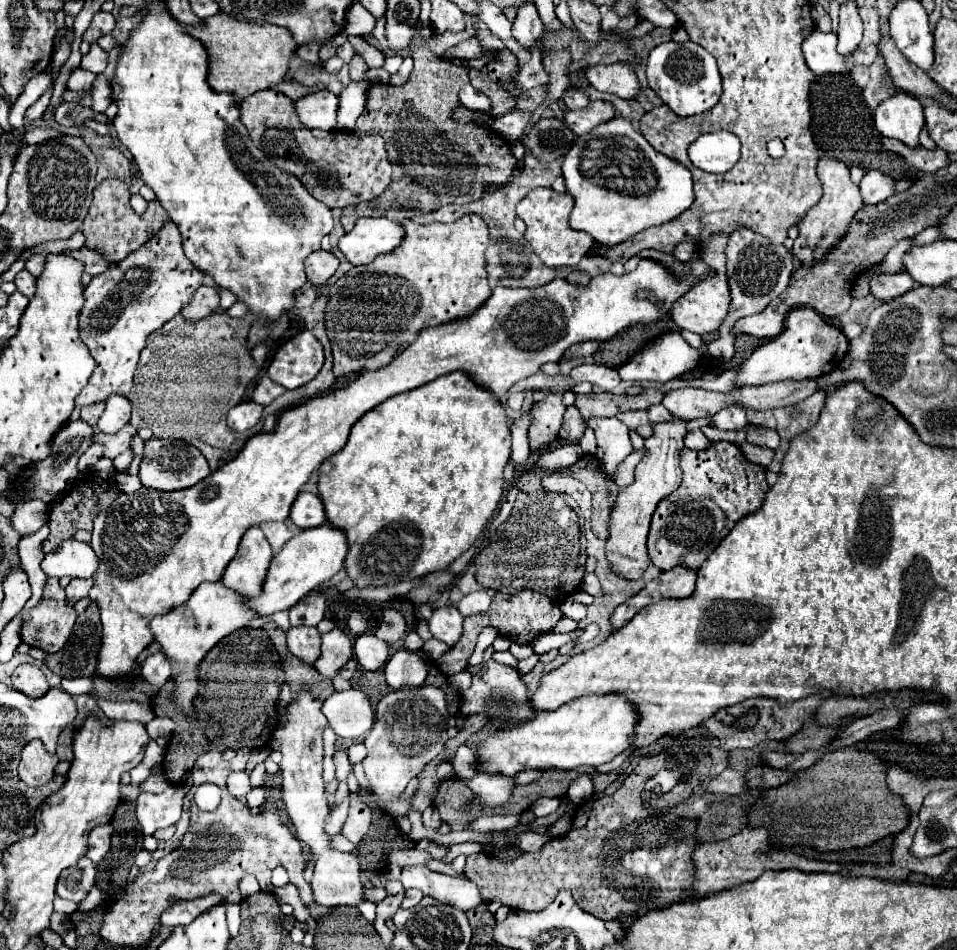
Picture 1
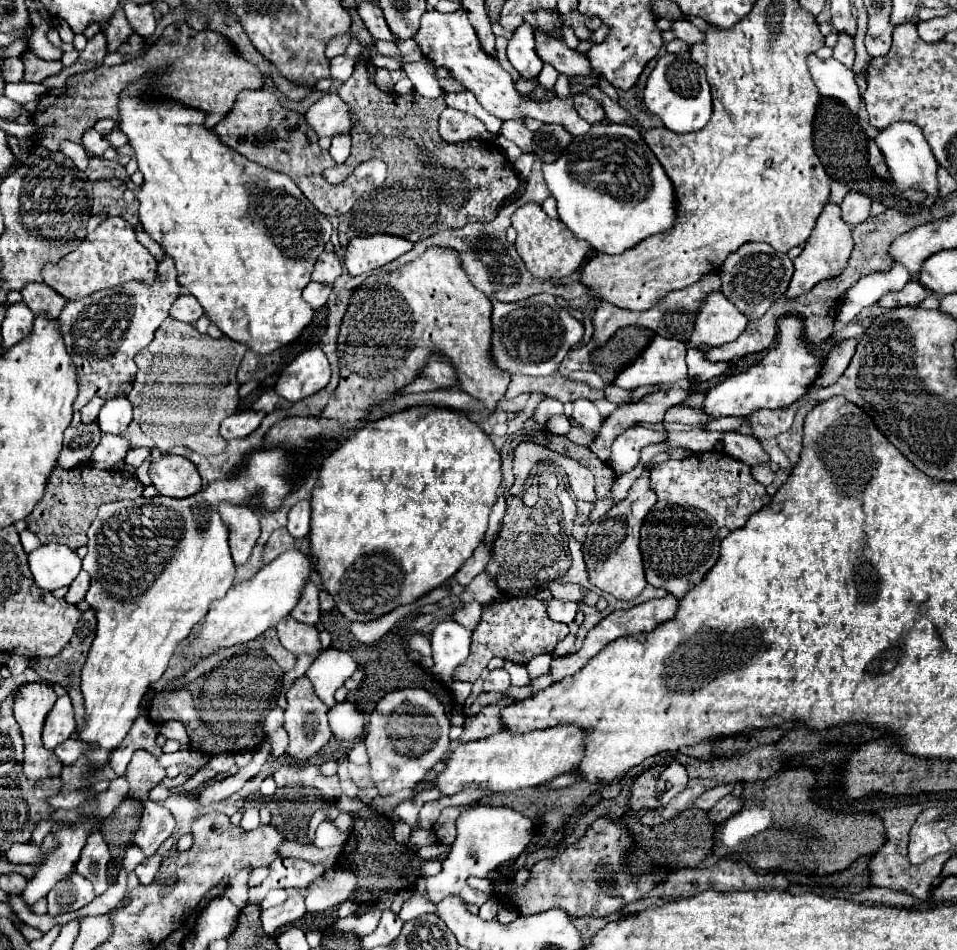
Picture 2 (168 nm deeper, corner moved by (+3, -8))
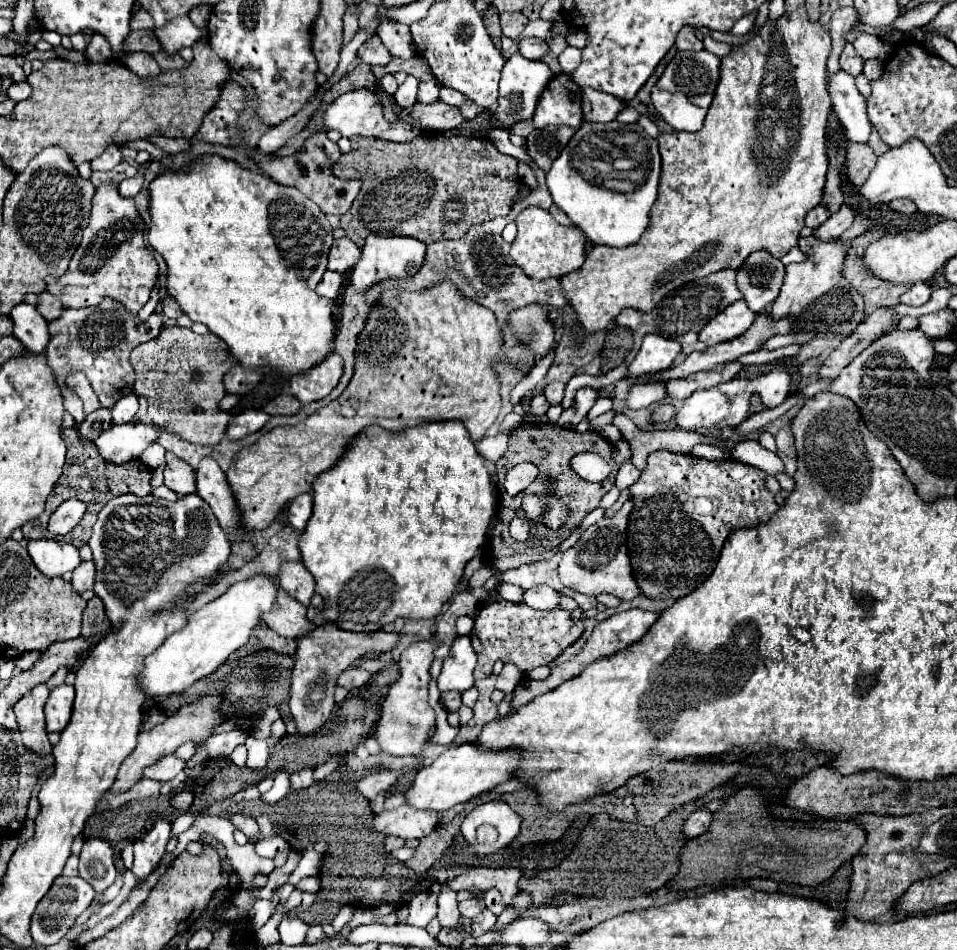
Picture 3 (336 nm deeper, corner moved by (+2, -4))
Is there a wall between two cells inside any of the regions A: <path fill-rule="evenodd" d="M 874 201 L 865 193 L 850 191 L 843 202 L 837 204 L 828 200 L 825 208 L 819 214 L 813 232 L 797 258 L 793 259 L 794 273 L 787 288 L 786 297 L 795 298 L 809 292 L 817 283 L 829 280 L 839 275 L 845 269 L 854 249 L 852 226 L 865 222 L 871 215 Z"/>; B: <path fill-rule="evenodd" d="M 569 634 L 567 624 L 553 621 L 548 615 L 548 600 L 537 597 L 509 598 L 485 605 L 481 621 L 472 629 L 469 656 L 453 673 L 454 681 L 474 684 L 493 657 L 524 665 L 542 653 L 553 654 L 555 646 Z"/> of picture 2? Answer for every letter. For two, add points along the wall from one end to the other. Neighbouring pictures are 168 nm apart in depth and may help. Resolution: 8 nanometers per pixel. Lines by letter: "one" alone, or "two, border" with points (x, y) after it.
A: two, border (840, 204), (841, 217), (852, 225)
B: one

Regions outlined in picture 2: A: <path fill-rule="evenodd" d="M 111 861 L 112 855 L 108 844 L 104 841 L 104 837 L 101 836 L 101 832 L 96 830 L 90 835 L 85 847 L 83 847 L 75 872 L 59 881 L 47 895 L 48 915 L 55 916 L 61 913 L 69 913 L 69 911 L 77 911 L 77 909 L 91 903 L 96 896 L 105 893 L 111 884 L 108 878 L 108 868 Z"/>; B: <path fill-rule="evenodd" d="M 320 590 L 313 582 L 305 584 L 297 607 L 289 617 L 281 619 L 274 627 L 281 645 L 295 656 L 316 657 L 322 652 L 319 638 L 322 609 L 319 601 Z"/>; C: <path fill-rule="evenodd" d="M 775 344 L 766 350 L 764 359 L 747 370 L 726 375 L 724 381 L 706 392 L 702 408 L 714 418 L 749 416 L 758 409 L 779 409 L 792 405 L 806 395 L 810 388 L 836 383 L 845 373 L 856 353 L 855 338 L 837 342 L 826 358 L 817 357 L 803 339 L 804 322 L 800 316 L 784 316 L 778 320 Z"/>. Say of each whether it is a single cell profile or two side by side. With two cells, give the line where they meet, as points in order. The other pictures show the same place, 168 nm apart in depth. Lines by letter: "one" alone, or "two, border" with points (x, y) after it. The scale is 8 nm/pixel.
A: two, border (75, 872), (78, 872), (90, 882), (96, 895)
B: two, border (290, 616), (299, 622), (318, 626)
C: two, border (824, 358), (823, 366), (812, 387)

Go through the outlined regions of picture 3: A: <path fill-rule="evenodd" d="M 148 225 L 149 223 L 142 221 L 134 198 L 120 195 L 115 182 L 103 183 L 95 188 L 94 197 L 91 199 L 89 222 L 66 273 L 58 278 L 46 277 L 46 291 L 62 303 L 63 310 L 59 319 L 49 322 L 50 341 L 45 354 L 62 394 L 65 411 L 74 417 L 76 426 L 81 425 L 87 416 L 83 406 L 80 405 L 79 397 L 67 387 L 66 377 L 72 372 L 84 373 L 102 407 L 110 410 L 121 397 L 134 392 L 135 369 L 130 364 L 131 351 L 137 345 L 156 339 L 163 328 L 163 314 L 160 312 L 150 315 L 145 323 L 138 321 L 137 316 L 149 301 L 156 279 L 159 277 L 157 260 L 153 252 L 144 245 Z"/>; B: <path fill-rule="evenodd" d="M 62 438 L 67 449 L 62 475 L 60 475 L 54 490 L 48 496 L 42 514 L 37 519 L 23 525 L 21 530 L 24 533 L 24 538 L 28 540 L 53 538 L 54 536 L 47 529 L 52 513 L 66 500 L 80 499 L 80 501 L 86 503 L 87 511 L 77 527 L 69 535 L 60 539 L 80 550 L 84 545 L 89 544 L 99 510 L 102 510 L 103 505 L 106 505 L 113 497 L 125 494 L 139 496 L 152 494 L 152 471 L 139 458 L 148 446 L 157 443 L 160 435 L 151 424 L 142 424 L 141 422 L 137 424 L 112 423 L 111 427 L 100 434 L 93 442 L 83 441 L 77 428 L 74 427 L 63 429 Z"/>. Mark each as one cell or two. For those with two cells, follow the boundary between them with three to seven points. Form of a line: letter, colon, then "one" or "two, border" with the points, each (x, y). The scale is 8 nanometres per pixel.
A: two, border (63, 308), (95, 306), (108, 297), (117, 300), (127, 312), (136, 315)
B: two, border (93, 442), (97, 453), (105, 460), (117, 463), (138, 460)

